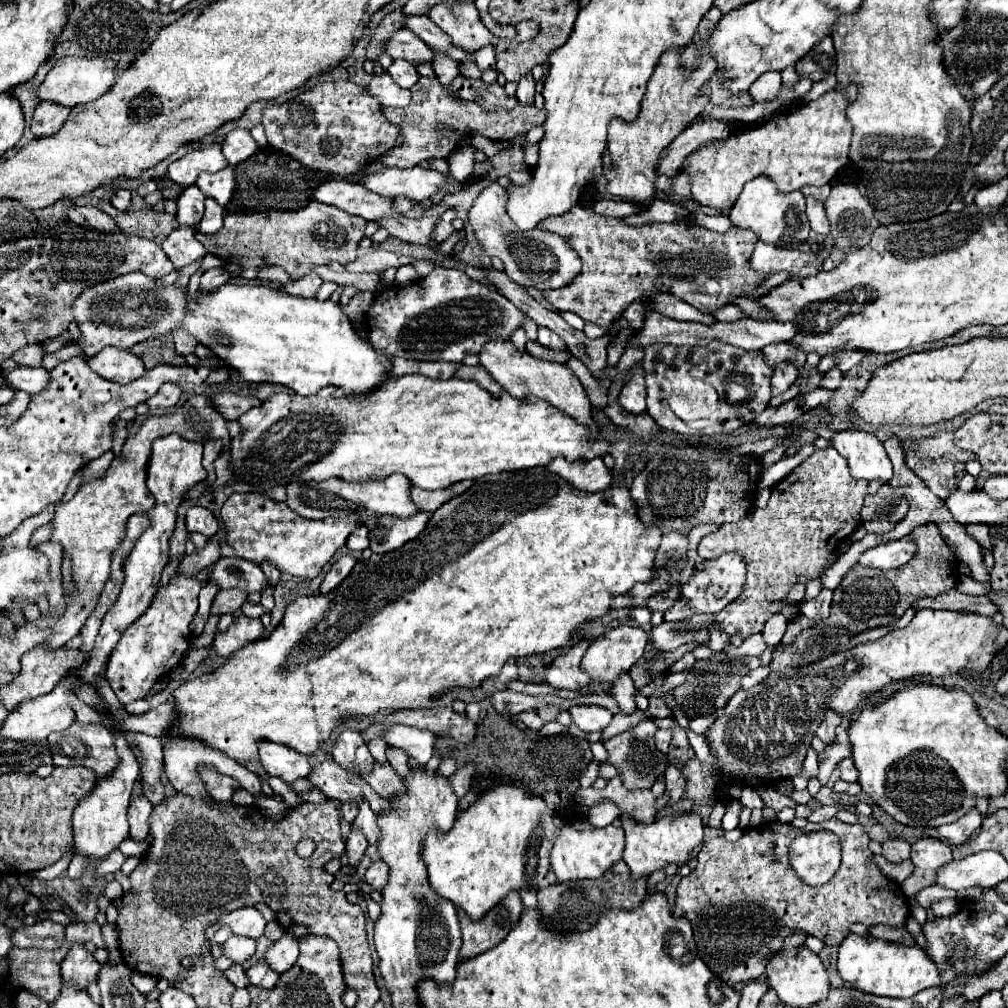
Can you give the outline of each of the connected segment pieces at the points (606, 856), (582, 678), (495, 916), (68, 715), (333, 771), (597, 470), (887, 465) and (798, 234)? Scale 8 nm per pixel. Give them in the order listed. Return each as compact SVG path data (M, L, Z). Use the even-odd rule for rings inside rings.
M575 810L565 812L561 818L563 818L563 828L561 828L561 832L555 838L555 844L551 848L551 870L555 872L559 882L599 878L617 860L621 860L621 852L623 852L623 844L625 844L623 828L605 826L605 828L593 828L593 830L577 830L573 826L573 822L579 820L579 814Z
M577 638L577 642L571 648L567 648L561 656L557 656L549 666L537 670L533 682L547 684L553 688L563 688L563 690L581 690L589 686L593 680L581 668L581 658L585 656L587 648L589 648L589 640Z
M509 892L495 908L491 908L481 920L469 920L469 916L459 910L459 922L463 930L463 946L459 950L459 958L473 958L489 948L497 946L509 930L519 922L523 912L523 904L519 892Z
M53 690L35 700L21 702L11 710L1 728L1 736L9 740L45 740L51 732L65 730L75 720L67 702L71 690Z
M325 758L317 768L313 768L311 774L307 776L307 780L317 790L321 790L327 798L333 798L333 800L357 802L359 804L361 796L365 796L365 800L369 800L375 814L379 814L383 808L389 806L387 800L377 796L363 778L359 780L355 772L349 772L349 770L341 768L331 758Z
M565 458L553 460L553 474L559 474L563 480L573 484L583 492L603 492L609 488L613 474L603 464L601 458L597 460L577 460L567 462Z
M863 430L833 432L833 446L849 462L851 476L861 480L891 480L891 460L877 436Z
M759 176L745 184L743 192L739 194L737 202L731 208L729 218L733 226L749 228L759 236L759 240L771 244L795 246L805 242L809 234L809 220L805 216L805 196L799 190L787 194L781 192L769 176Z

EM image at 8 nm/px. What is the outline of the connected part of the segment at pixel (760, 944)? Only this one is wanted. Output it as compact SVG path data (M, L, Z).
M837 818L815 824L815 830L831 830L841 838L843 860L837 876L821 886L807 886L799 876L789 868L789 844L795 838L795 828L783 822L763 822L761 826L747 828L737 842L727 842L723 836L705 842L697 854L695 870L685 876L677 886L675 900L675 916L685 916L693 926L693 936L697 942L697 952L707 968L721 978L731 988L739 982L753 982L765 972L765 960L777 954L783 946L783 940L795 932L805 930L811 936L817 936L827 946L839 946L843 938L849 934L849 926L861 922L865 926L891 924L903 926L909 916L907 896L899 892L899 886L879 870L873 862L873 852L869 850L869 834L861 824L845 824Z

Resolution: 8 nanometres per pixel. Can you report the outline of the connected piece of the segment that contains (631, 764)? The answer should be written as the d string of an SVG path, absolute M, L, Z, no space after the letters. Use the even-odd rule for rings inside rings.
M641 720L635 728L605 742L609 762L619 768L627 788L651 788L661 774L649 774L649 760L657 754L651 734L651 720Z

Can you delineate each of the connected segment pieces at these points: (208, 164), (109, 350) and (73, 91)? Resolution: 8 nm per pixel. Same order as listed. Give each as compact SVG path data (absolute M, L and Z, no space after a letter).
M207 144L207 146L197 146L191 152L187 152L183 158L175 160L169 164L169 178L181 186L191 186L195 184L197 176L207 170L207 172L219 172L227 166L227 160L223 156L221 144Z
M113 346L103 348L99 356L87 362L99 376L105 376L105 380L115 380L119 384L131 384L145 374L145 364L139 356Z
M65 56L55 62L55 66L45 76L39 86L39 98L59 102L65 106L81 106L97 96L105 94L119 76L119 64L109 58L81 58L81 56Z

